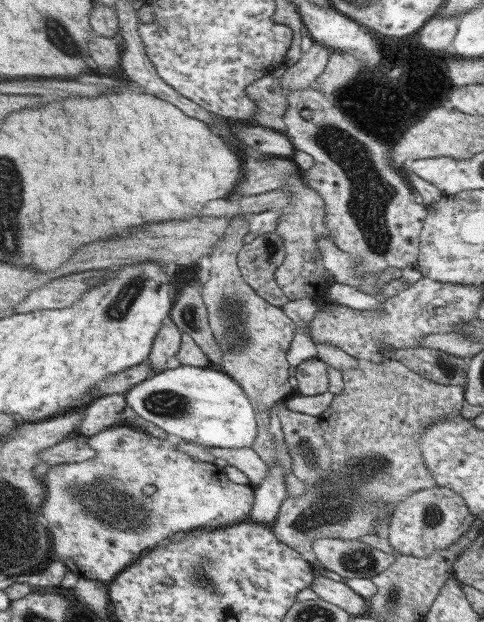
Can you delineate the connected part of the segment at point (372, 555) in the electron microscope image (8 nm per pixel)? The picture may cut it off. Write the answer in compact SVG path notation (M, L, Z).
M316 538L312 542L316 560L322 564L322 570L338 574L342 580L366 578L372 580L376 574L382 574L396 562L394 556L376 550L362 540L350 538Z

